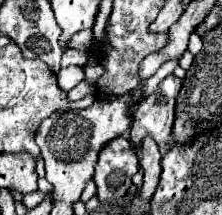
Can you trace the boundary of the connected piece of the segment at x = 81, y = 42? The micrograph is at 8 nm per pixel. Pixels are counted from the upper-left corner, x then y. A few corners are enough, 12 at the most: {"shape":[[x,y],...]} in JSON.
{"shape":[[92,29],[73,35],[68,48],[87,51],[92,45]]}

